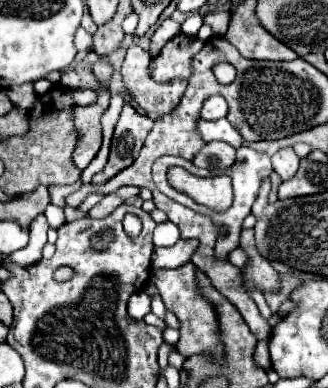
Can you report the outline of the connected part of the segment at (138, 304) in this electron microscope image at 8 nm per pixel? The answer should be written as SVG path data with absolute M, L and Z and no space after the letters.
M137 291L131 295L129 303L127 303L127 311L131 319L143 319L149 311L151 311L151 299L145 291Z

